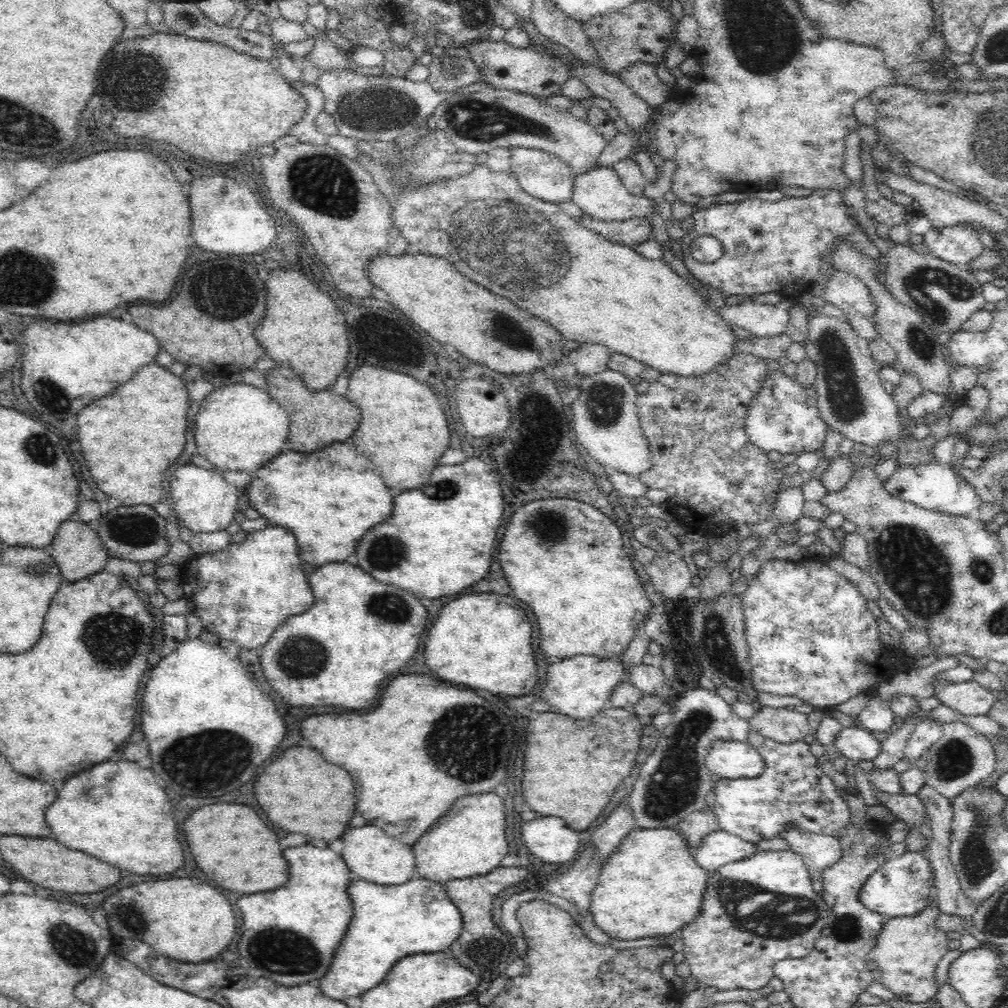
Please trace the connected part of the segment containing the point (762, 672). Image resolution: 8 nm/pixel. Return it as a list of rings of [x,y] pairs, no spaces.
[[[806,553],[798,561],[787,561],[771,559],[762,562],[760,570],[749,580],[748,588],[740,595],[741,607],[745,622],[745,641],[748,649],[748,662],[751,666],[751,679],[753,688],[756,692],[771,692],[780,696],[796,696],[805,704],[814,706],[816,709],[833,709],[835,705],[842,704],[851,697],[862,693],[868,693],[877,684],[884,682],[892,674],[898,673],[908,668],[916,669],[915,661],[901,653],[896,648],[884,646],[880,640],[880,631],[878,631],[878,623],[874,614],[868,609],[866,599],[860,594],[856,585],[852,584],[844,575],[830,569],[827,561],[814,558],[814,556]]]

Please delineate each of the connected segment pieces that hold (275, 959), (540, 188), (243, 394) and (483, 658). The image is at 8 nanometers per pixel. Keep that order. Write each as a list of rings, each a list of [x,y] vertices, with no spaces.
[[[296,846],[296,848],[286,848],[282,854],[290,866],[290,880],[286,882],[286,886],[282,886],[280,890],[270,890],[264,894],[238,900],[238,906],[246,922],[244,926],[248,926],[246,932],[258,932],[260,928],[264,928],[264,934],[242,934],[238,950],[242,958],[246,958],[252,966],[252,970],[248,972],[250,976],[266,976],[274,982],[280,982],[282,986],[298,986],[304,982],[318,980],[328,972],[336,948],[340,946],[348,930],[348,922],[352,920],[352,900],[346,892],[352,880],[350,880],[351,872],[344,864],[344,860],[338,854],[334,854],[330,848]]]
[[[516,146],[510,149],[511,170],[522,185],[522,188],[534,198],[560,204],[560,202],[572,201],[572,190],[574,188],[575,174],[570,165],[562,162],[557,156],[548,154],[543,150],[528,148],[526,146]]]
[[[233,383],[215,387],[200,402],[194,424],[197,452],[218,472],[232,470],[254,474],[286,449],[290,417],[266,389]]]
[[[466,594],[448,602],[424,648],[428,668],[442,680],[492,694],[526,696],[538,688],[538,666],[532,648],[532,624],[526,612],[498,594]]]

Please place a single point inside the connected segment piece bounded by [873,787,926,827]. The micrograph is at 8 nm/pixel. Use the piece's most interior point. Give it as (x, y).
(907, 808)

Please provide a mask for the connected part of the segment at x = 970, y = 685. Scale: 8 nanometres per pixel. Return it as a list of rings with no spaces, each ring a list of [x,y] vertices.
[[[935,675],[931,684],[933,696],[944,706],[949,706],[964,716],[987,714],[996,699],[1007,699],[1007,692],[1004,689],[994,692],[974,680],[950,682]]]

